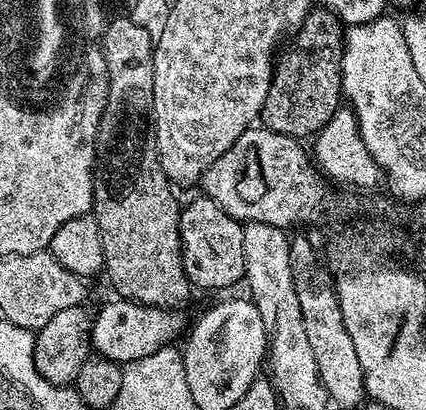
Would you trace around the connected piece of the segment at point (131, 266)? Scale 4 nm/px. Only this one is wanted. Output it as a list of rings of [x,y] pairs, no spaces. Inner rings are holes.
[[[129,17],[107,29],[102,52],[107,61],[107,99],[97,132],[97,163],[93,171],[92,216],[99,223],[103,239],[104,276],[109,276],[118,298],[154,305],[160,309],[177,309],[188,299],[191,286],[181,254],[179,219],[182,208],[173,194],[174,186],[157,160],[157,132],[153,130],[153,46],[155,40]]]

